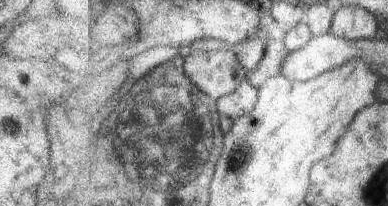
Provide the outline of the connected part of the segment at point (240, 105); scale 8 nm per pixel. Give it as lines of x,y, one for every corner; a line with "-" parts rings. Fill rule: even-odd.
248,79
230,95
218,100
221,114
234,120
253,112
259,102
259,89
253,87

